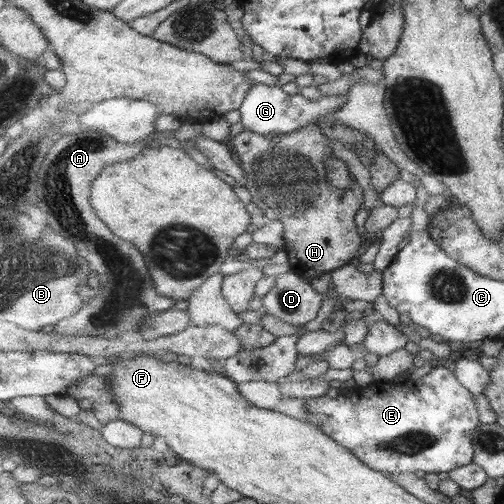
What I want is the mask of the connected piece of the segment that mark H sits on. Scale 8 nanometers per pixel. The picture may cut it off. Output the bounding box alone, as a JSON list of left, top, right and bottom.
[231,124,363,280]

